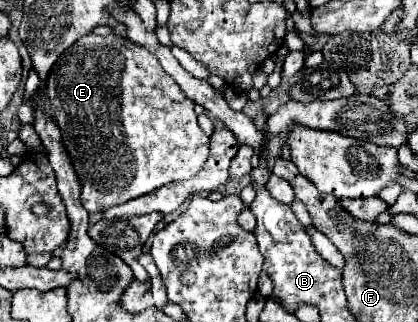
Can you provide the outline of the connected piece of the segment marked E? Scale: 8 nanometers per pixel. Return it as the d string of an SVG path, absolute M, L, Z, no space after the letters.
M85 34L65 50L53 64L45 84L45 98L39 100L39 106L59 122L63 142L83 186L81 202L91 214L125 204L165 184L189 180L207 162L209 136L197 124L197 114L193 112L195 102L161 70L153 54L147 54L147 50L117 34Z

